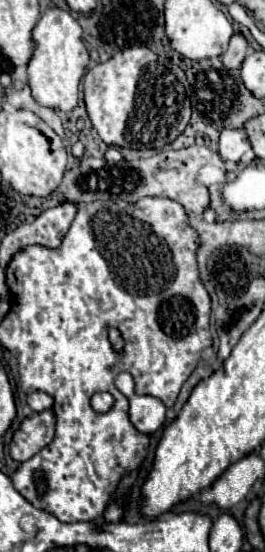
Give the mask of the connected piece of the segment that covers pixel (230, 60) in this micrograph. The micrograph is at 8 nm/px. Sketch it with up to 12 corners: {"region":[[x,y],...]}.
{"region":[[232,37],[228,51],[220,55],[226,69],[240,69],[246,57],[246,43]]}

